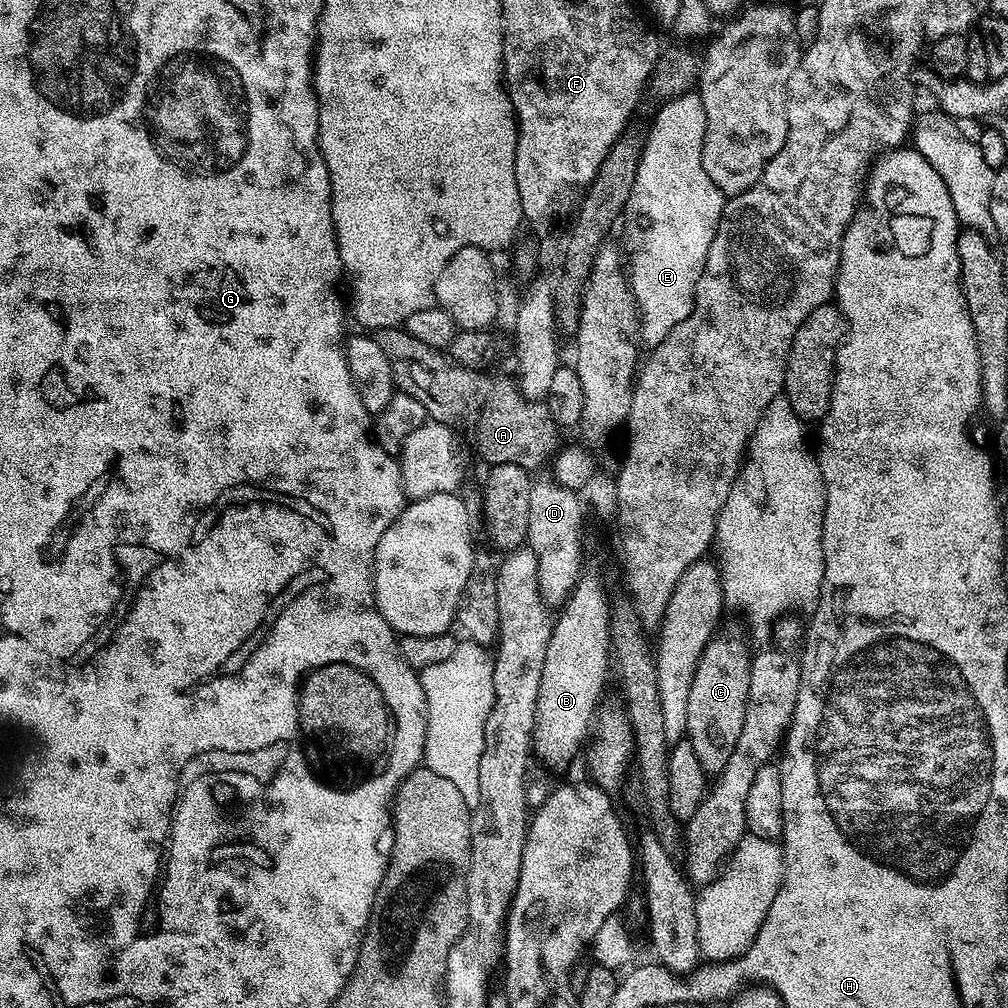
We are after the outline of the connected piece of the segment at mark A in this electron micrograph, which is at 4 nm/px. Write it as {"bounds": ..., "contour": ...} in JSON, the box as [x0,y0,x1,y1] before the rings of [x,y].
{"bounds":[375,327,562,470],"contour":[[[403,327],[385,328],[377,331],[375,337],[386,353],[386,362],[390,362],[397,389],[422,402],[431,419],[456,426],[459,420],[468,420],[473,415],[472,440],[485,465],[513,464],[535,470],[555,457],[562,444],[561,433],[550,418],[547,403],[527,400],[513,381],[511,384],[500,376],[491,380],[483,376],[483,371],[462,366],[441,349],[418,342]]]}

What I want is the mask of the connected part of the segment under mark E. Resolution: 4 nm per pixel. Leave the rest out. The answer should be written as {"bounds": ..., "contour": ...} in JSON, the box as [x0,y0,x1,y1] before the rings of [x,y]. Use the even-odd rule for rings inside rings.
{"bounds":[622,91,726,346],"contour":[[[690,91],[684,96],[663,101],[659,108],[660,120],[654,121],[648,128],[648,141],[638,162],[634,190],[630,190],[622,217],[622,252],[626,257],[632,296],[638,305],[638,336],[648,346],[662,343],[672,327],[691,314],[698,278],[706,266],[710,242],[714,242],[716,233],[712,229],[712,212],[724,212],[726,203],[724,193],[714,186],[714,182],[710,182],[710,174],[702,170],[702,142],[706,138],[706,110],[702,106],[702,98],[695,91]]]}

